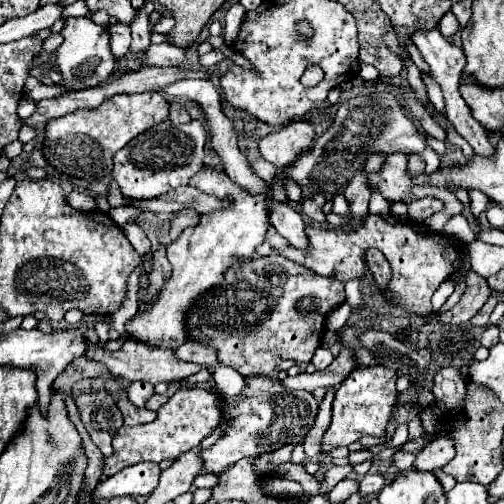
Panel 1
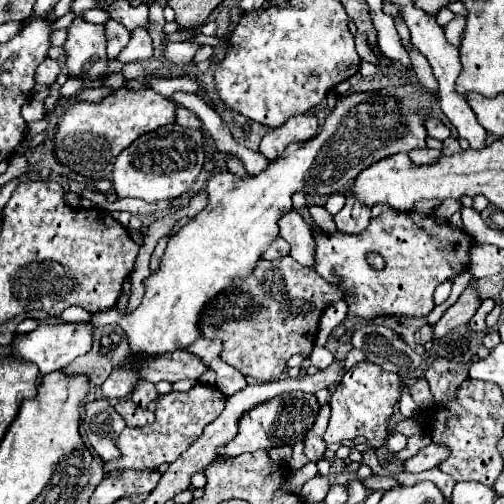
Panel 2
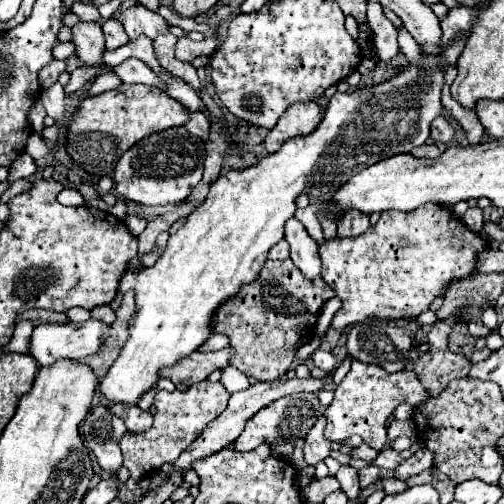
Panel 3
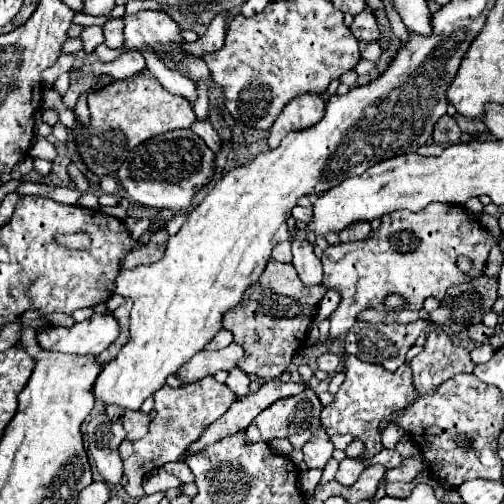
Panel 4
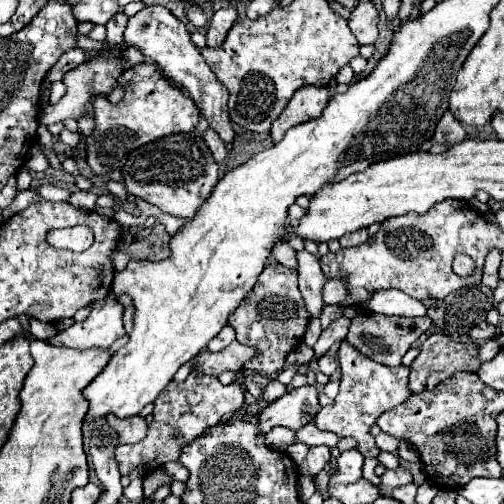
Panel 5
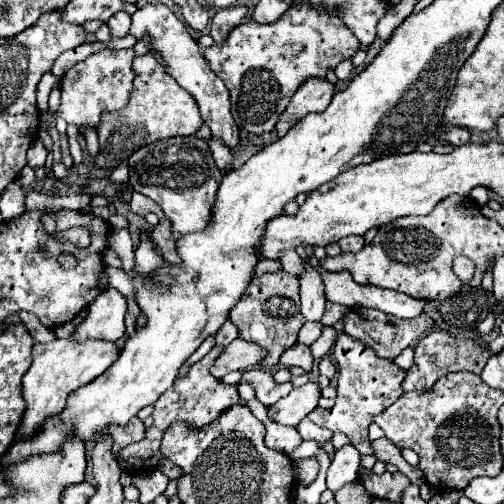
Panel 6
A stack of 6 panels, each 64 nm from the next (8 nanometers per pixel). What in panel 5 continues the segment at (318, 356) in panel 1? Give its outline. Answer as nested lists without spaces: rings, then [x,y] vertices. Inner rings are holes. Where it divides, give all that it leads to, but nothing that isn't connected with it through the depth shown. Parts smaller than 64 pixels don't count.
[[[324,354],[322,358],[318,358],[318,368],[320,368],[322,374],[332,376],[336,372],[336,368],[338,368],[338,360],[334,356],[330,356],[330,354]]]

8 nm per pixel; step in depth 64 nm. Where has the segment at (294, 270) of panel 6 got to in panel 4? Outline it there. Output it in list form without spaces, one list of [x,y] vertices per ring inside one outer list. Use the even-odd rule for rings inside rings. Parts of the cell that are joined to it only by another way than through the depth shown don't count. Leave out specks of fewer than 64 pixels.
[[[288,242],[276,244],[276,248],[272,248],[272,260],[278,260],[278,262],[292,262],[290,244],[288,244]]]

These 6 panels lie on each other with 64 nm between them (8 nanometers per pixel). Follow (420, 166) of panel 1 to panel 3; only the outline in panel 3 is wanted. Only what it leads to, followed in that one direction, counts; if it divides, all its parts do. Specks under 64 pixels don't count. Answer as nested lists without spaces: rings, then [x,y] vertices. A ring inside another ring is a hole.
[[[424,144],[424,146],[412,148],[412,152],[410,152],[410,154],[412,154],[412,156],[416,156],[416,158],[438,158],[438,156],[440,156],[440,148],[438,148],[436,144],[432,144],[432,146]]]

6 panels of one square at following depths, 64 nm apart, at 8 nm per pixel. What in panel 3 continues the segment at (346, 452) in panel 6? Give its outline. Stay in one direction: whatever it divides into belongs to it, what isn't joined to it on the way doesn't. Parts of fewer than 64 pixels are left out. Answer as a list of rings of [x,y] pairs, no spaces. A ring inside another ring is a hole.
[[[340,466],[340,470],[336,472],[336,480],[340,482],[340,486],[346,492],[350,502],[360,500],[362,492],[360,492],[360,484],[358,484],[358,472],[352,466]]]

